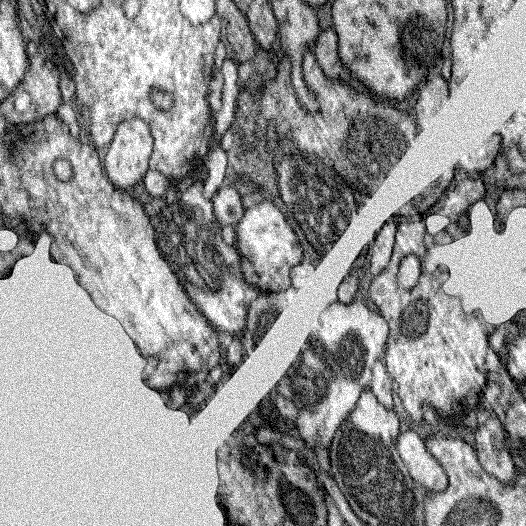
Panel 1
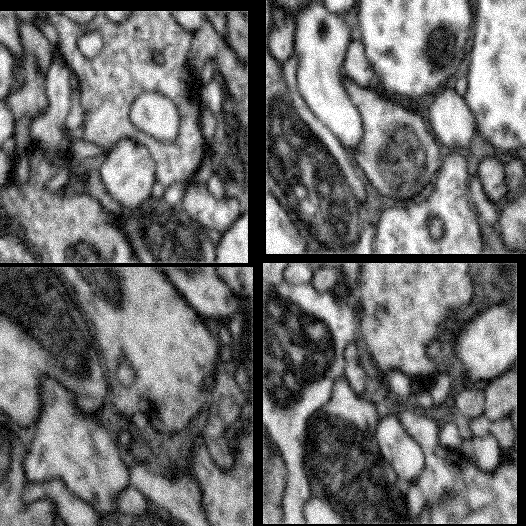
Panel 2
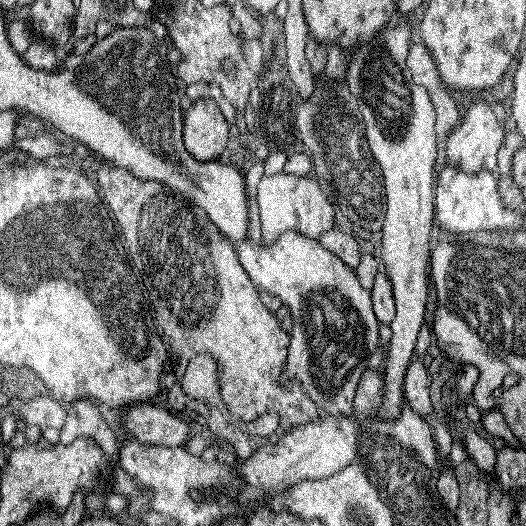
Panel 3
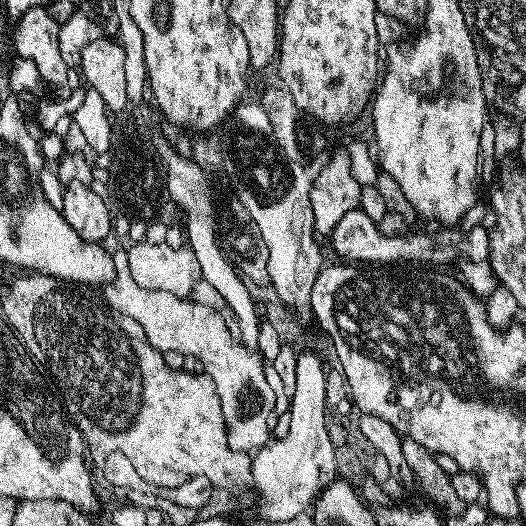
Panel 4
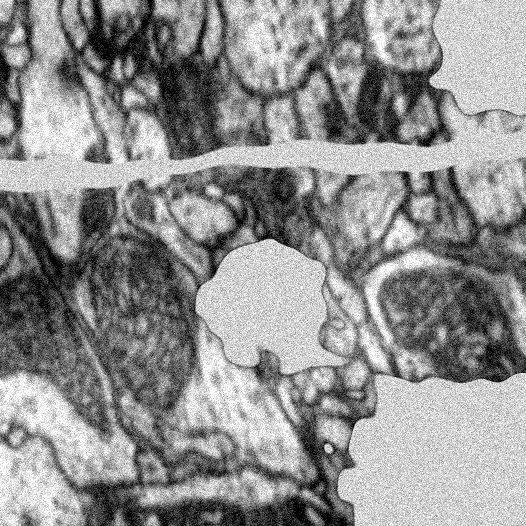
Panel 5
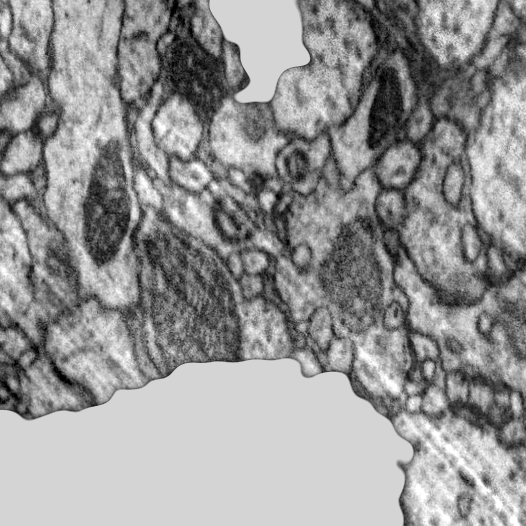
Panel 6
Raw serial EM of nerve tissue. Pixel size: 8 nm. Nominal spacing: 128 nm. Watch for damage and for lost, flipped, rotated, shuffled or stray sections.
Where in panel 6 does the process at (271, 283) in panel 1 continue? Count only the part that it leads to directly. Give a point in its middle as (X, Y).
(194, 175)

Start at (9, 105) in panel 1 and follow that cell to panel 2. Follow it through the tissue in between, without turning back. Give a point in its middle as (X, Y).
(28, 101)

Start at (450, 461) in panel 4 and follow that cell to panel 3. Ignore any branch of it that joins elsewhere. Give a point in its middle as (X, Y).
(495, 424)

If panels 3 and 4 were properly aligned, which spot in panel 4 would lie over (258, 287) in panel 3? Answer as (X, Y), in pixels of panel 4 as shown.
(165, 366)

